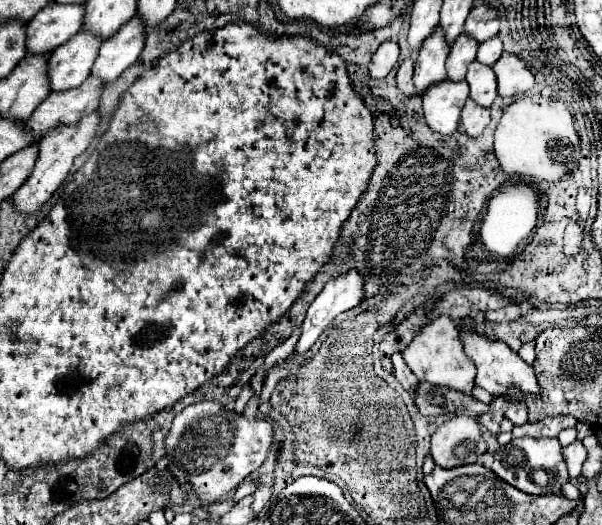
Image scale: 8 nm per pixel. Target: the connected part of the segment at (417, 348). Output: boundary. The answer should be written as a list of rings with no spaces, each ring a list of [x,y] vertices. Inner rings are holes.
[[[440,315],[438,319],[424,325],[420,333],[410,341],[410,345],[402,349],[402,357],[408,363],[408,367],[414,371],[418,381],[444,385],[464,393],[470,393],[474,387],[474,363],[468,359],[468,355],[462,349],[456,323],[446,315]]]

